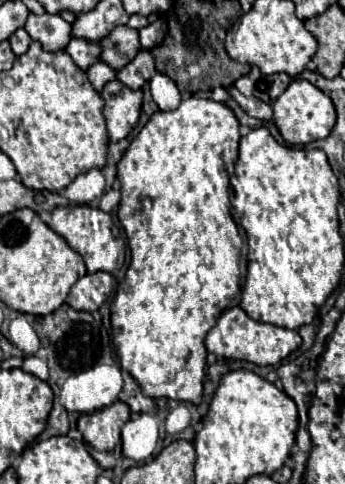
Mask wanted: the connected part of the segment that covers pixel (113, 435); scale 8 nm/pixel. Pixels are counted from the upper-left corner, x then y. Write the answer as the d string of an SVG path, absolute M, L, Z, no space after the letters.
M115 401L105 409L81 415L77 421L77 429L97 451L113 451L119 443L119 431L129 419L129 413L131 411L125 403Z

